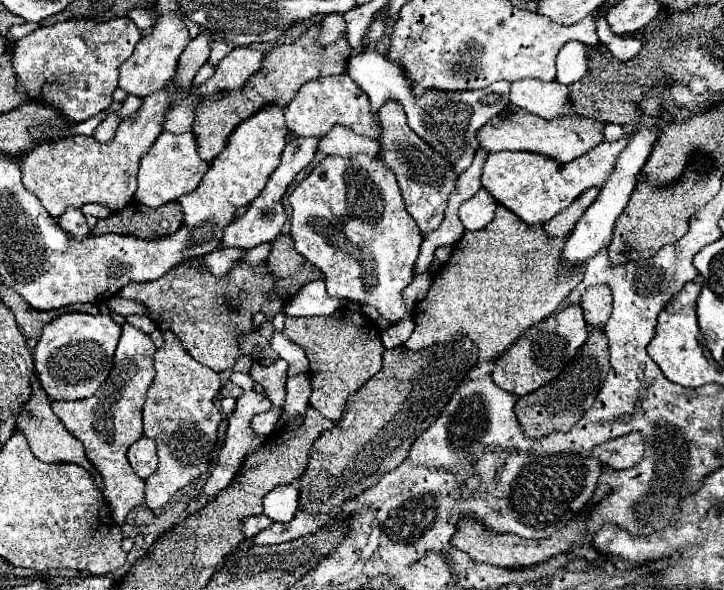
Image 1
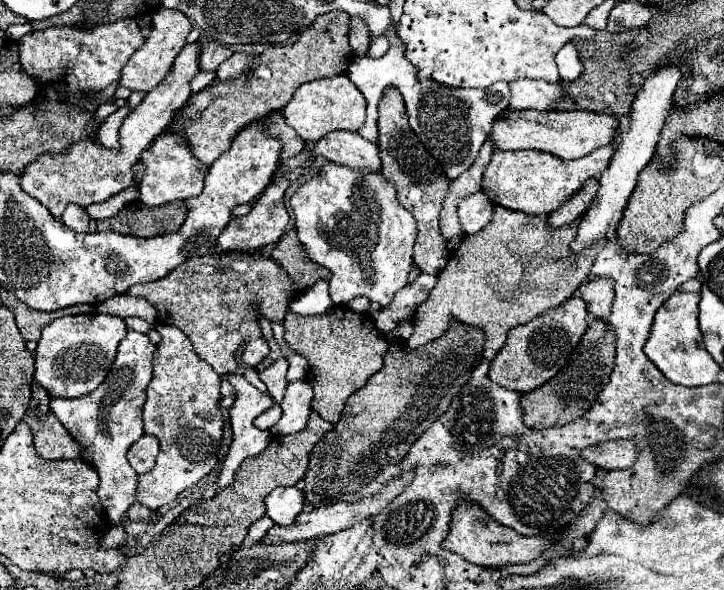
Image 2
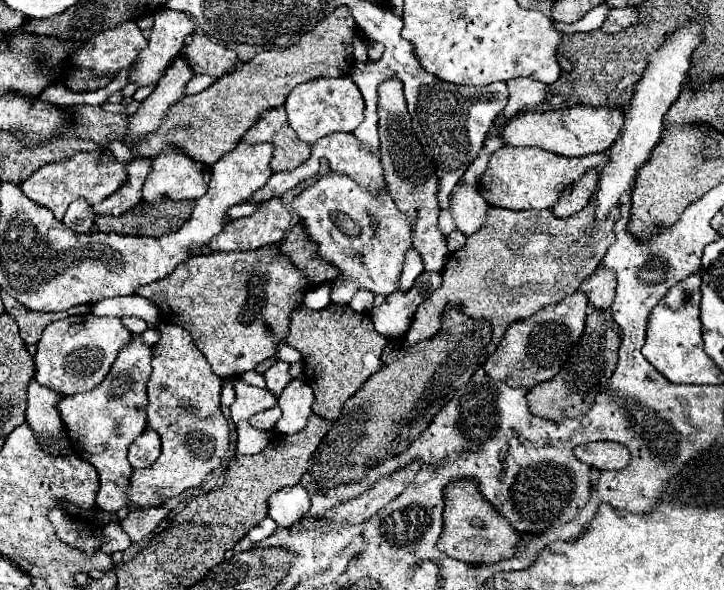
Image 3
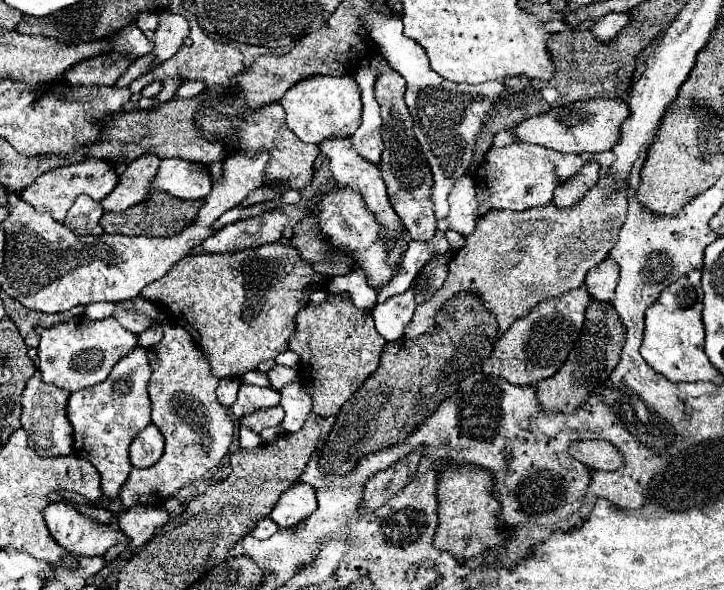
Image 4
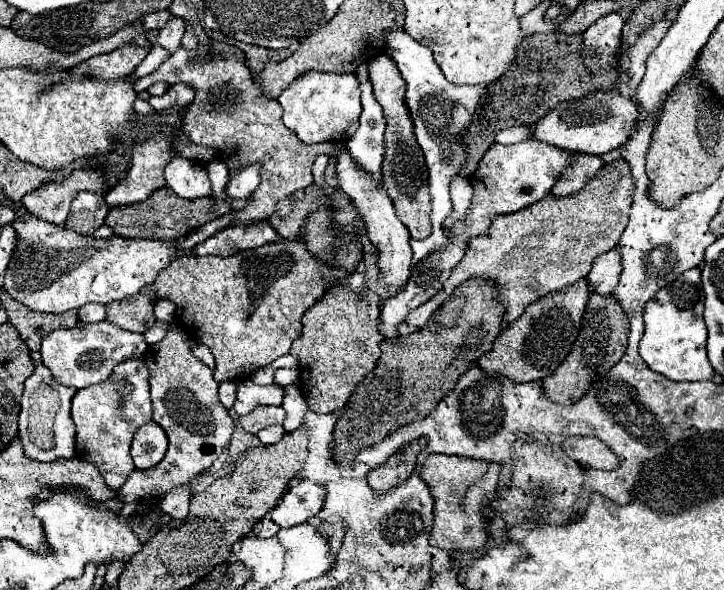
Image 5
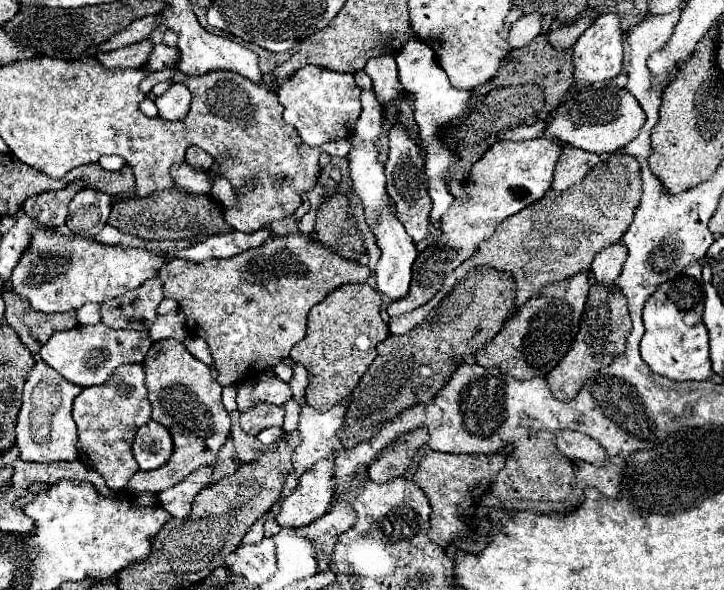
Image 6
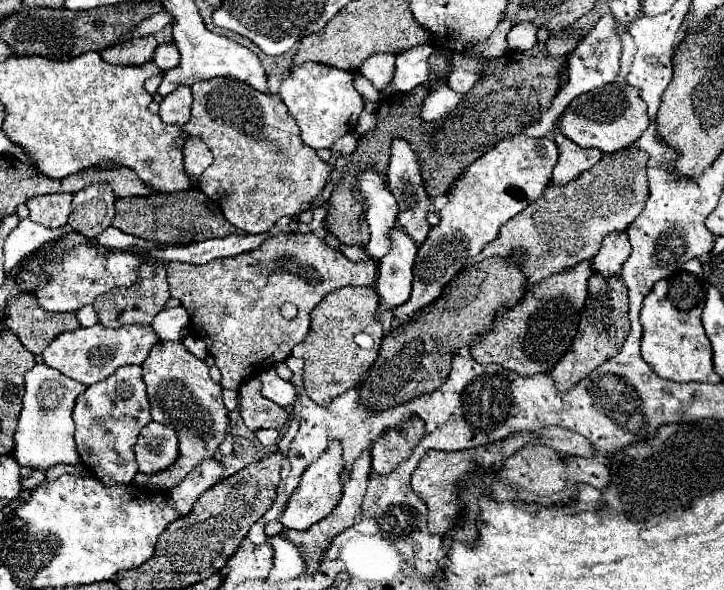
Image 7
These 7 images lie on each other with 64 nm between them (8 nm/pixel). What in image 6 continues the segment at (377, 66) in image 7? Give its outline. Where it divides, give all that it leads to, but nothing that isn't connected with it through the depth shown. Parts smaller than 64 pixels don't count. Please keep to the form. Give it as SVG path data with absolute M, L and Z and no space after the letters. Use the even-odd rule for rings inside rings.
M382 54L378 58L370 58L370 62L366 62L364 70L372 78L372 86L374 86L374 94L378 98L378 102L384 106L390 106L390 102L396 100L402 92L394 56Z

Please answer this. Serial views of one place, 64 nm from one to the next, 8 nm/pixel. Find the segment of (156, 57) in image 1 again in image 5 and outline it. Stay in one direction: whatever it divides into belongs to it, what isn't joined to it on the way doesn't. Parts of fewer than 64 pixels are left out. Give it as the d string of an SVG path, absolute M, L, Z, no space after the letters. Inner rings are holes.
M170 18L168 24L158 30L156 42L172 54L172 52L176 52L180 48L180 40L182 40L184 32L186 32L184 20L182 18Z

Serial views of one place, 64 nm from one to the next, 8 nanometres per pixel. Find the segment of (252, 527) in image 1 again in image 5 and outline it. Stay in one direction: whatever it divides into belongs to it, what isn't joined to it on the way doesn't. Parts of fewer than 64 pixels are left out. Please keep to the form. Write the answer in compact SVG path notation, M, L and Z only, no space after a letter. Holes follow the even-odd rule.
M264 516L264 518L260 520L260 524L258 524L256 536L258 536L258 538L270 538L270 536L274 536L278 530L280 530L280 526L276 526L268 516Z

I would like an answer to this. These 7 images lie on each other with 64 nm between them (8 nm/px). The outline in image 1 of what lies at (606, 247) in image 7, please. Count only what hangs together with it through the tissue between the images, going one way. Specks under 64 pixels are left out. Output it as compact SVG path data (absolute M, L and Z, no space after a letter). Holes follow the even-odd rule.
M592 286L582 292L580 306L584 312L584 320L592 328L604 330L610 314L612 314L612 298L608 286Z

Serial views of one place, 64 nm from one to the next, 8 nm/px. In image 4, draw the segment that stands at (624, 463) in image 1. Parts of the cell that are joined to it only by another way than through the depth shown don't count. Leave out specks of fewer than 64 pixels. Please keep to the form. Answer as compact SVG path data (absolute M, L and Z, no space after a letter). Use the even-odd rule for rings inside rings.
M582 440L570 446L570 454L588 468L618 470L624 466L624 456L606 440Z

